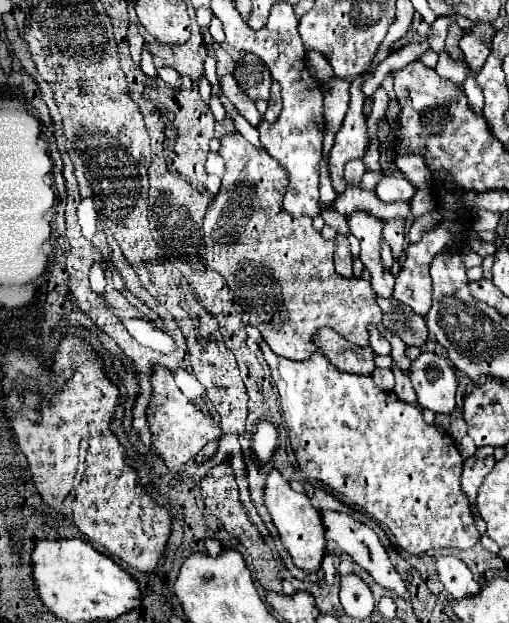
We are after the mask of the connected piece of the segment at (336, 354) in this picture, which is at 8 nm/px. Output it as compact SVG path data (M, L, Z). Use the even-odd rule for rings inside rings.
M319 329L319 335L315 335L315 345L319 351L323 351L323 355L327 355L329 363L333 363L337 371L347 371L353 375L371 375L375 369L373 349L369 345L353 345L333 329Z

